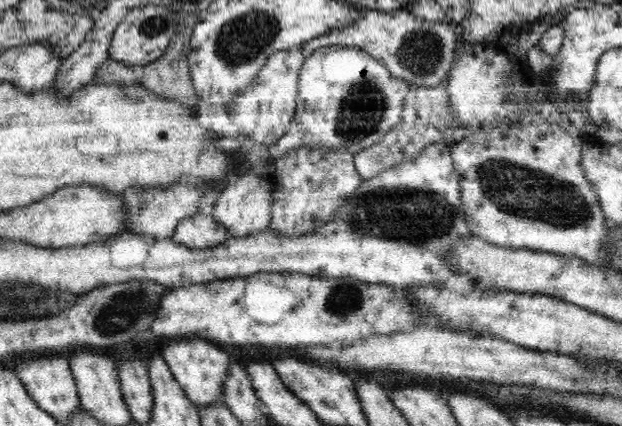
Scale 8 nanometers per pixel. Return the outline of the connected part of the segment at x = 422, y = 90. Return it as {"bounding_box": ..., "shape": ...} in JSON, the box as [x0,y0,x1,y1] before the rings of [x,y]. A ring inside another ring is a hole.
{"bounding_box":[355,76,456,181],"shape":[[[448,76],[438,86],[412,87],[406,96],[400,122],[384,134],[375,145],[355,154],[356,171],[363,181],[370,180],[378,174],[384,174],[384,170],[414,160],[426,146],[442,141],[452,146],[455,142],[453,134],[456,127],[454,126],[456,126],[456,117],[452,115]]]}

